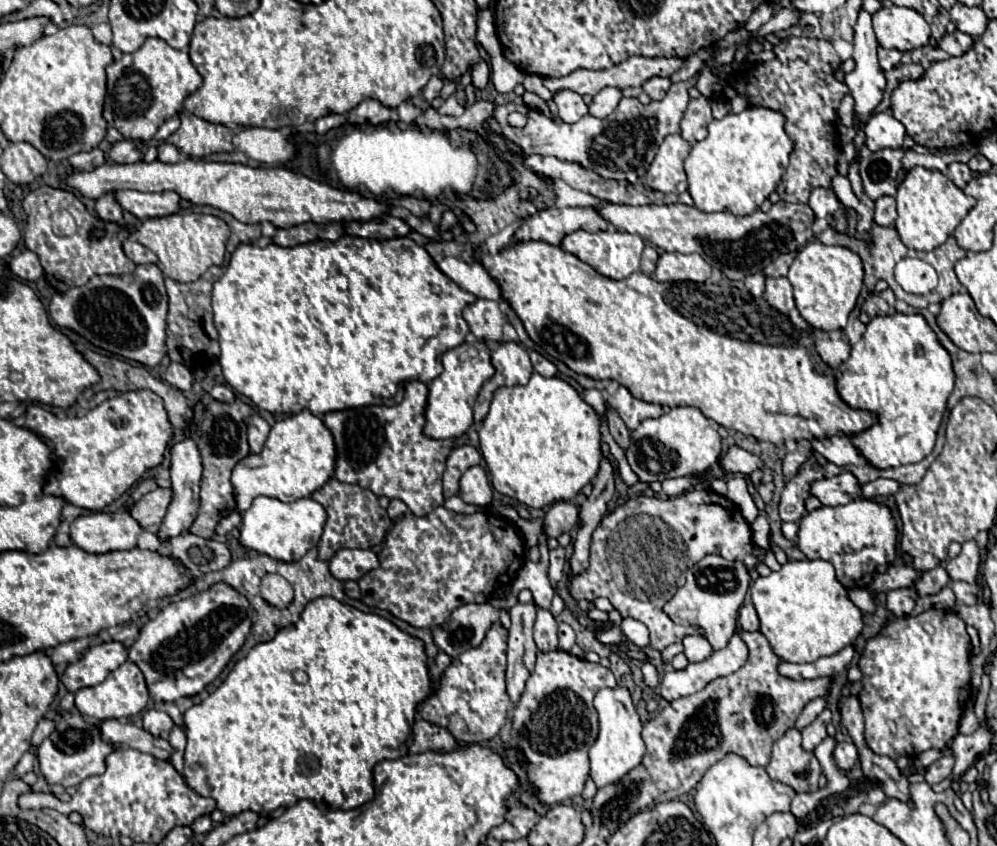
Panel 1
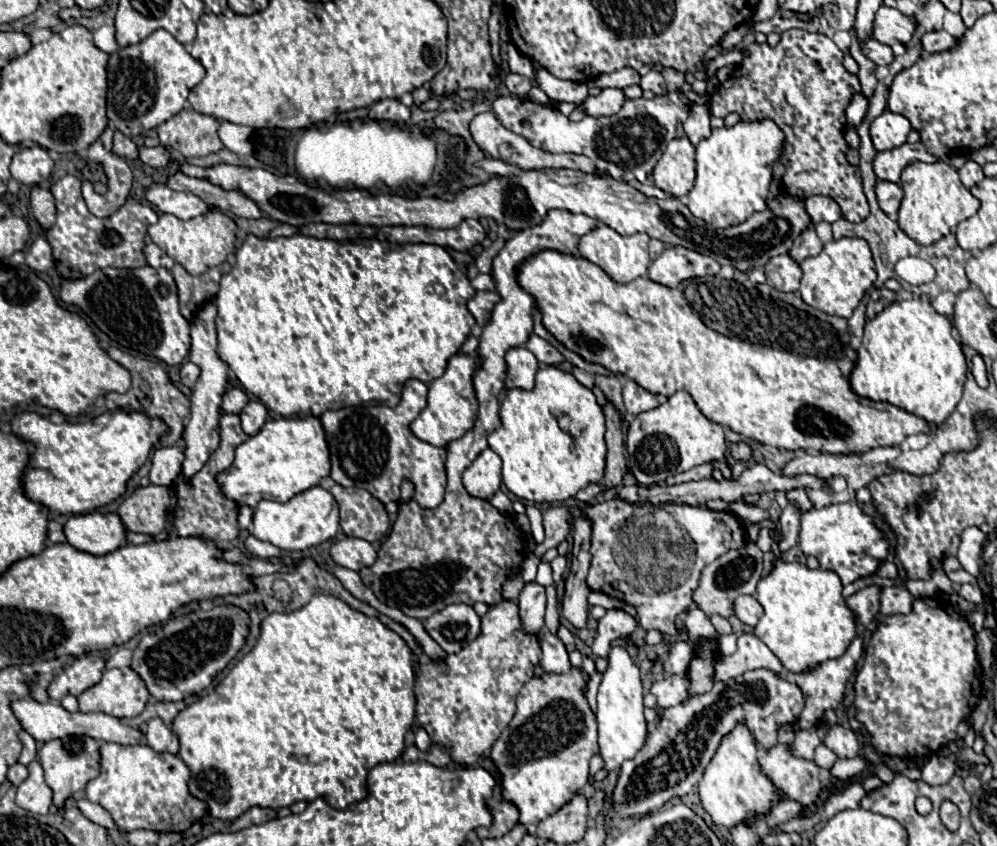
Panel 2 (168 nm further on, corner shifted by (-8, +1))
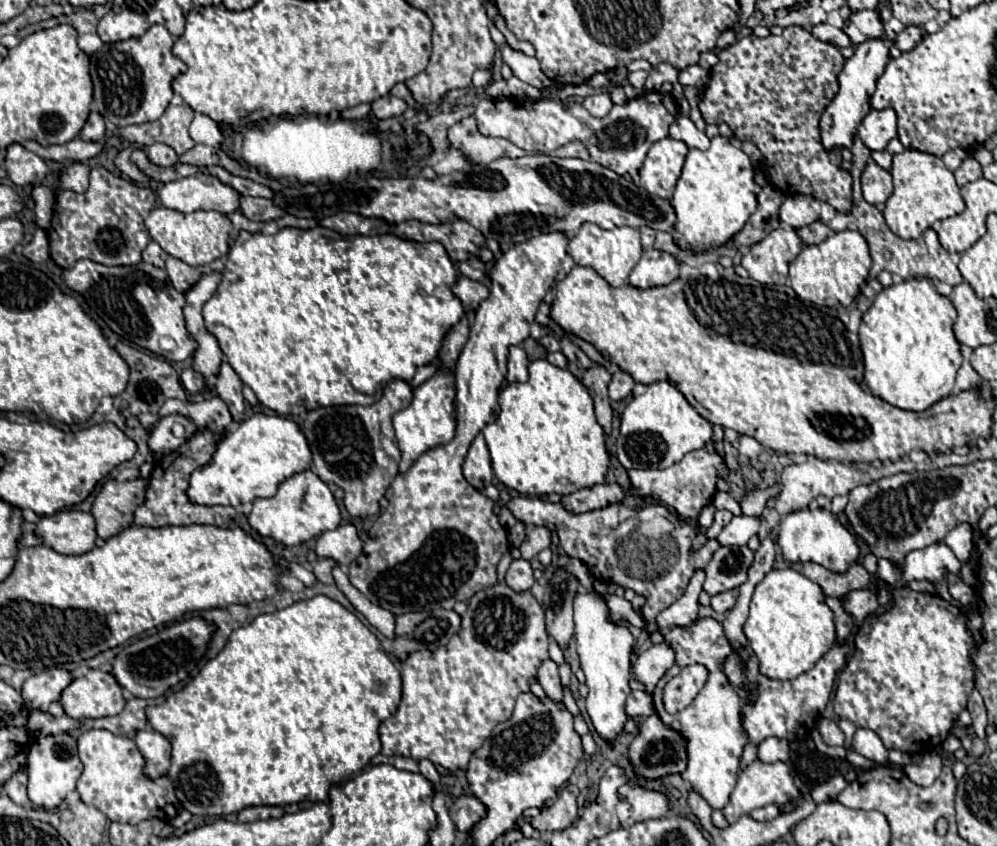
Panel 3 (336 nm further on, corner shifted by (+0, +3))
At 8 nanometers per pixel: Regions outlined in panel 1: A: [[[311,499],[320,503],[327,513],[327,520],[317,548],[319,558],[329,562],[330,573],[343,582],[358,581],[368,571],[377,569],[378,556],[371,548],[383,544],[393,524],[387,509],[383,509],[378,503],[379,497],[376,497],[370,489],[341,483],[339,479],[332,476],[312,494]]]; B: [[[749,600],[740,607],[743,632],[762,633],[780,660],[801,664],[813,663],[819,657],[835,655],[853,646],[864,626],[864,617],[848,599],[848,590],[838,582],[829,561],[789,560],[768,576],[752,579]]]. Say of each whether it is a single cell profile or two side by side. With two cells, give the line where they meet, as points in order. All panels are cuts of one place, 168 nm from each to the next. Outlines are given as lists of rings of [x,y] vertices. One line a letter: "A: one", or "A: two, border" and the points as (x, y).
A: two, border (370, 549), (357, 547), (340, 548), (329, 561)
B: two, border (749, 600), (755, 609), (759, 630)

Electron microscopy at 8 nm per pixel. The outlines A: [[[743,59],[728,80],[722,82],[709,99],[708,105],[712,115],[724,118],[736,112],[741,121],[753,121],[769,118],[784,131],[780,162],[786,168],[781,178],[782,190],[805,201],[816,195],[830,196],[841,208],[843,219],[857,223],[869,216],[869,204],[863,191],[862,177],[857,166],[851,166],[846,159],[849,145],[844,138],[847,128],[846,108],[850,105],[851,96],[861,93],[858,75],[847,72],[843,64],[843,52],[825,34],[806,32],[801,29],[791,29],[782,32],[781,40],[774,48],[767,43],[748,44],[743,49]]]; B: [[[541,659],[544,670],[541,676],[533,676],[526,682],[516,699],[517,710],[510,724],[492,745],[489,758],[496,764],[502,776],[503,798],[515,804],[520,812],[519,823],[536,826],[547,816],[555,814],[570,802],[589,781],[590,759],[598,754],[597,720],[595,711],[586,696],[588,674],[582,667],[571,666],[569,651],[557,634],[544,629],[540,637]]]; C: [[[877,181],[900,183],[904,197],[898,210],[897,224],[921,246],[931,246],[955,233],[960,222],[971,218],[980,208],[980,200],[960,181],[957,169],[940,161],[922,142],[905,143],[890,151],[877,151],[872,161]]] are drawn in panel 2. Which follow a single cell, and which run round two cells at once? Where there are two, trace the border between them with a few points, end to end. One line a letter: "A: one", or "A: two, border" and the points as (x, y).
A: one
B: two, border (571, 666), (567, 671), (545, 673)
C: two, border (939, 161), (914, 161), (901, 173), (899, 182)

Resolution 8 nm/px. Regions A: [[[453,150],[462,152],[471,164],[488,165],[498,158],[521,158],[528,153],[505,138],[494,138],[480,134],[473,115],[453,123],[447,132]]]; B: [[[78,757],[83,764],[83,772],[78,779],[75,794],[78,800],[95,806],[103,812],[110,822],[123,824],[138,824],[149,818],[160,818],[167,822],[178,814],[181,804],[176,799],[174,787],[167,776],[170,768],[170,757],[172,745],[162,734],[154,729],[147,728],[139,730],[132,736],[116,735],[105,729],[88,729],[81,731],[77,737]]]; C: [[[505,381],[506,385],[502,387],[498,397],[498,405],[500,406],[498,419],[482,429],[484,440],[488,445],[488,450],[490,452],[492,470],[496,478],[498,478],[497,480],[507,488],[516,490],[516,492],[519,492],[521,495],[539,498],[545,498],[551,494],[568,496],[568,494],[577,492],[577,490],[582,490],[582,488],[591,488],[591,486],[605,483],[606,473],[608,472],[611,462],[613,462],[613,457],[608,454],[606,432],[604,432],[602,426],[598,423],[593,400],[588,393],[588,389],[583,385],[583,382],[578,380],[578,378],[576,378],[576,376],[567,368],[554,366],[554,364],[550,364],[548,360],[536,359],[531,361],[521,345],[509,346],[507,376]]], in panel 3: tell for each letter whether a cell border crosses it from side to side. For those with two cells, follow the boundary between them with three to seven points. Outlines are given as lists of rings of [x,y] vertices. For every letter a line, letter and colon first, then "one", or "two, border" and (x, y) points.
A: one
B: two, border (133, 737), (134, 744), (143, 758), (142, 771), (153, 780), (160, 779), (166, 775)
C: two, border (530, 360), (527, 365), (528, 378), (525, 381), (506, 383)

